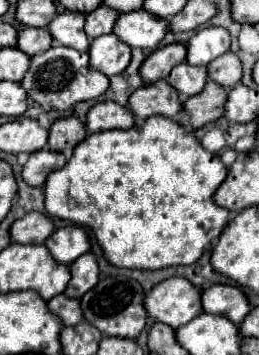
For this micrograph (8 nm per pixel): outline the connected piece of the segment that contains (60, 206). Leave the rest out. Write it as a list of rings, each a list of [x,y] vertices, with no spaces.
[[[151,116],[147,120],[143,120],[141,124],[129,128],[129,130],[105,130],[105,132],[95,132],[91,136],[87,136],[81,144],[77,144],[77,148],[73,150],[71,160],[49,174],[47,182],[45,182],[45,208],[51,216],[69,220],[77,226],[85,226],[89,228],[95,236],[99,246],[103,248],[107,260],[113,266],[119,268],[139,268],[139,270],[159,270],[159,268],[167,268],[167,266],[185,266],[185,264],[193,264],[201,258],[203,250],[207,244],[211,244],[211,240],[215,240],[223,228],[229,224],[231,220],[231,212],[227,208],[221,208],[213,202],[213,194],[215,190],[221,186],[221,182],[227,178],[227,166],[221,162],[219,154],[211,154],[207,152],[201,142],[197,140],[197,136],[193,132],[187,132],[181,124],[177,124],[171,118],[165,116]]]

